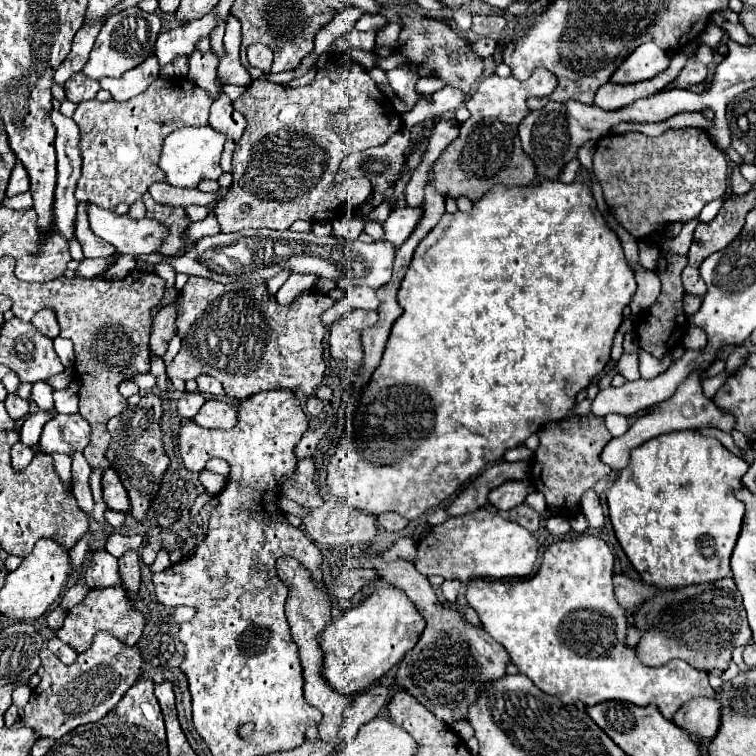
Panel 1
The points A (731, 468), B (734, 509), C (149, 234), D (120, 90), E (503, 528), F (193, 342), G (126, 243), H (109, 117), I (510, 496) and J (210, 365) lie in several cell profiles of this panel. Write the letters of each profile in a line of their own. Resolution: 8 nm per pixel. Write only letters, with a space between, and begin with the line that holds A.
A B
C G
D
E
F J
H
I

